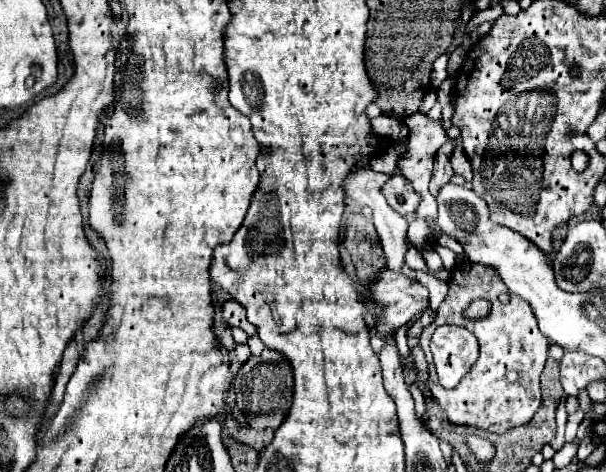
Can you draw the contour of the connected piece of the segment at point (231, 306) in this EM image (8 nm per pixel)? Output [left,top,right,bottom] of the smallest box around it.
[222,299,256,335]

